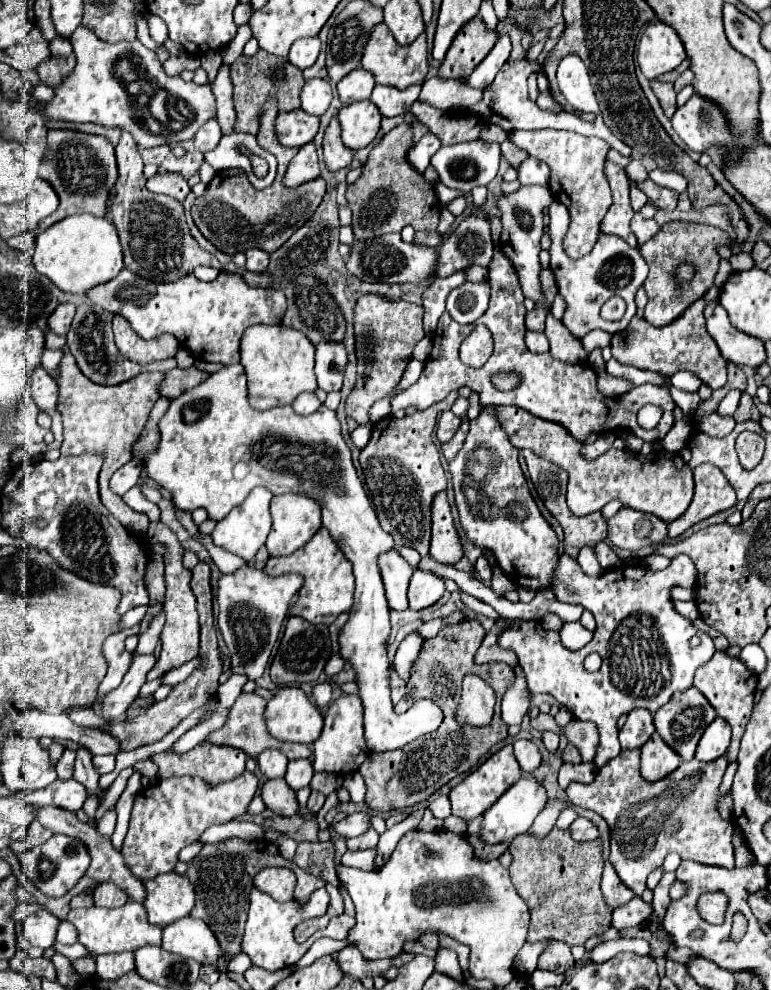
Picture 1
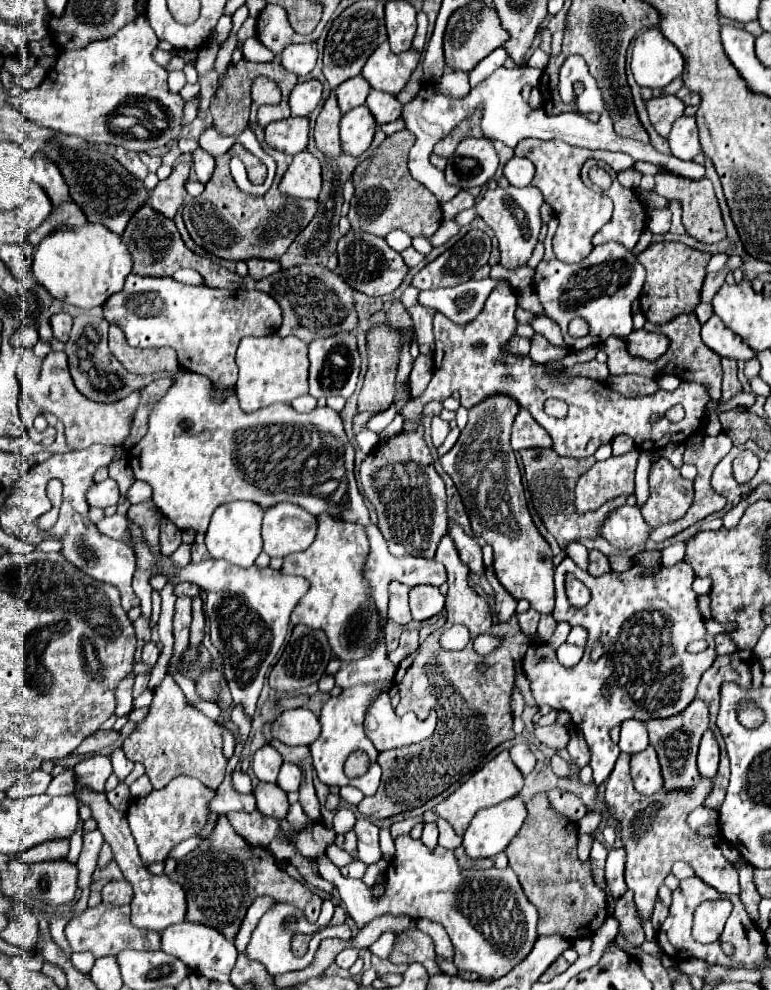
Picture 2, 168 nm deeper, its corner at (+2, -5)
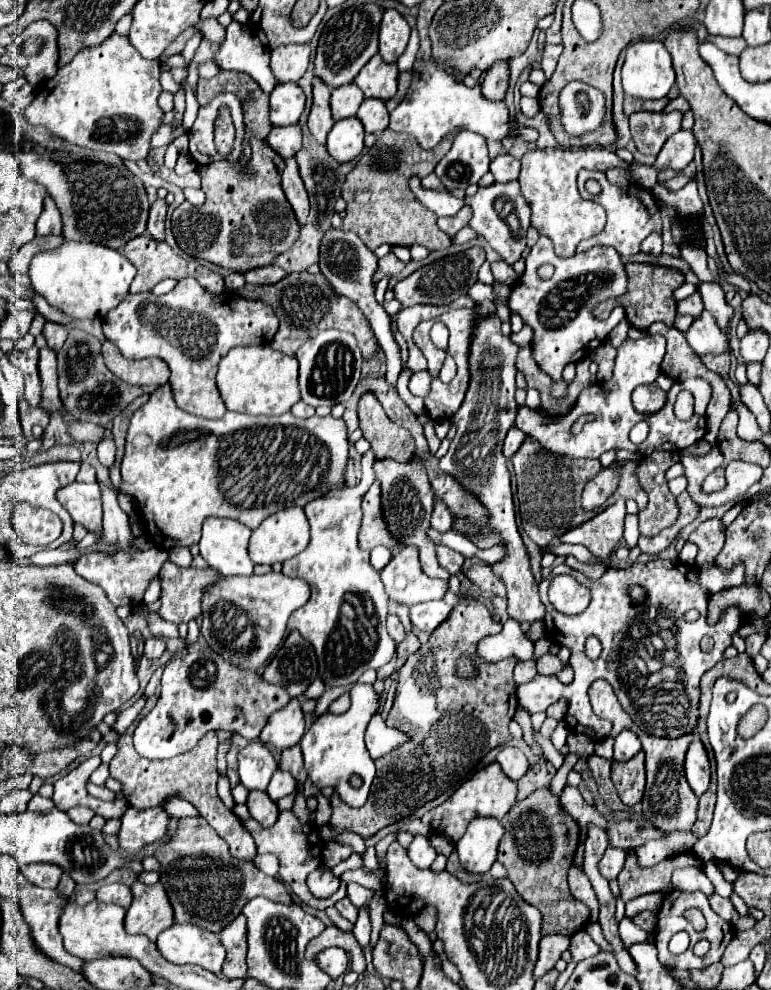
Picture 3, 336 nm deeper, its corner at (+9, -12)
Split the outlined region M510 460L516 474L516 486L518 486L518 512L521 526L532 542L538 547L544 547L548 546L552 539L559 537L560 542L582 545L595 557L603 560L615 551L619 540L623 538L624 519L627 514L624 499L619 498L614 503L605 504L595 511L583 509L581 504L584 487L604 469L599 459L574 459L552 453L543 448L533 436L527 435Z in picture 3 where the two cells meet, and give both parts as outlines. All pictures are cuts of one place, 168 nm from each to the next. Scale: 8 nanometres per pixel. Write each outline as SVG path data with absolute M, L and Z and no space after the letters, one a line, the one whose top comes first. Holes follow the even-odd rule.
M527 435L518 447L516 454L511 459L516 474L516 486L518 493L518 512L520 514L520 522L524 532L530 537L530 540L537 544L538 547L548 546L548 543L554 538L562 536L567 530L577 528L581 524L586 523L590 518L594 518L596 513L607 508L607 504L595 511L582 508L581 495L584 487L588 485L603 469L599 459L585 458L574 459L550 452L543 448L533 436Z
M619 498L607 504L607 508L596 513L586 523L562 533L559 536L560 542L582 545L595 557L606 560L623 538L626 514L625 501Z

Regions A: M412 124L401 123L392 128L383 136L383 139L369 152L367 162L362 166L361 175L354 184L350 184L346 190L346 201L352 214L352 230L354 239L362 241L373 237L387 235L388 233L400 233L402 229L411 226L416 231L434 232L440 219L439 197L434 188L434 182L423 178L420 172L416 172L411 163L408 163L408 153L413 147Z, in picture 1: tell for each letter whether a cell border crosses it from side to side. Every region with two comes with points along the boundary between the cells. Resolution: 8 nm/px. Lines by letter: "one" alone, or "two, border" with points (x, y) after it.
A: one

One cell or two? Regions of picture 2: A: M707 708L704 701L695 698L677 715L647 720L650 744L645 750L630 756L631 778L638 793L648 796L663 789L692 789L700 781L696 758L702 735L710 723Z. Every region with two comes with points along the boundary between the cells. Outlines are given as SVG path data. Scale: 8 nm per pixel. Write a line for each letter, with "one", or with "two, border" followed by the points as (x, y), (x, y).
A: two, border (650, 743), (660, 764), (664, 788)

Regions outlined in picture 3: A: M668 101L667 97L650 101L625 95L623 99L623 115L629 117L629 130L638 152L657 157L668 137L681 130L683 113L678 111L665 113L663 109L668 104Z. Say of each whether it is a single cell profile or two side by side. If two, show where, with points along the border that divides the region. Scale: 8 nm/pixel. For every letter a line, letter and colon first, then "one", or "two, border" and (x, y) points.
A: two, border (663, 111), (643, 110), (636, 111), (628, 116)

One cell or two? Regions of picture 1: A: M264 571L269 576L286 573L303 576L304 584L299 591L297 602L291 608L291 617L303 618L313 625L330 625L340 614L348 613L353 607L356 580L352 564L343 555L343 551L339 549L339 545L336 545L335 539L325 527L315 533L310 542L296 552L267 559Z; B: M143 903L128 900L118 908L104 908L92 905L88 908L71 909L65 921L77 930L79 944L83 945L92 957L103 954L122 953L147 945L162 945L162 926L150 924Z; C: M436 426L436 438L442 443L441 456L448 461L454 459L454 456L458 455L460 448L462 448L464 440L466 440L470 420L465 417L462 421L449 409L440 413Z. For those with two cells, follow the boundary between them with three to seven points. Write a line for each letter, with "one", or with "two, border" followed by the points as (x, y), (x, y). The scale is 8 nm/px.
A: one
B: one
C: two, border (462, 421), (454, 434), (442, 443)

